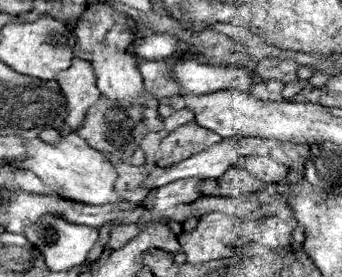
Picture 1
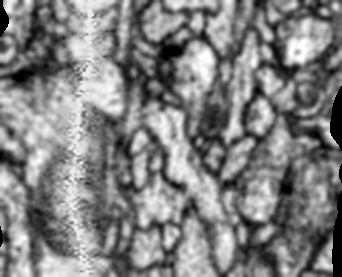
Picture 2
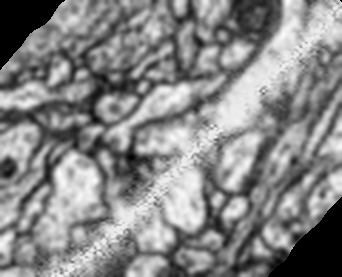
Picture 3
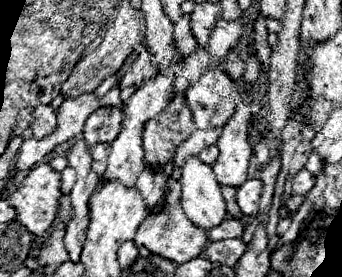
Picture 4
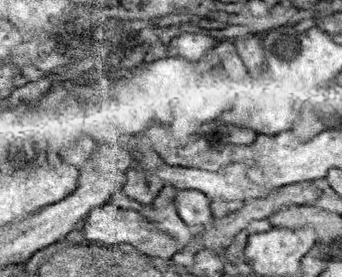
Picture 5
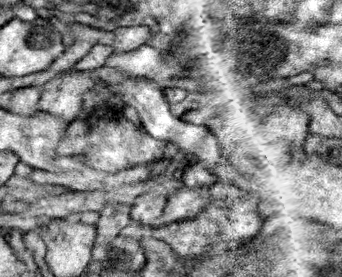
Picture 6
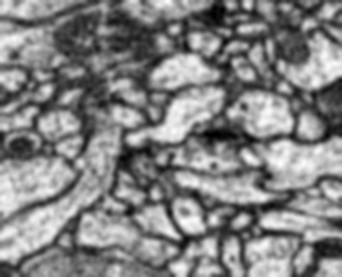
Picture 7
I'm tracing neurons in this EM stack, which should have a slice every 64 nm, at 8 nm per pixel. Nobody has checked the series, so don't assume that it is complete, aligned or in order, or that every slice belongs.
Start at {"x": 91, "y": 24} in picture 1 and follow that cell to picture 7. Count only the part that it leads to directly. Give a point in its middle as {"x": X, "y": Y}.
{"x": 257, "y": 57}

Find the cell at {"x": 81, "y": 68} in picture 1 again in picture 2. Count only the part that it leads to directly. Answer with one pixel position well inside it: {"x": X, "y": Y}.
{"x": 155, "y": 23}

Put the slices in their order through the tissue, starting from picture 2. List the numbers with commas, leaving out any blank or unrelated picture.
2, 6, 7, 5, 4, 3, 1

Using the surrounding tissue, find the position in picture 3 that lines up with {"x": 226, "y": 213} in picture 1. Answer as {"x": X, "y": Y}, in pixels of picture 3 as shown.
{"x": 142, "y": 56}

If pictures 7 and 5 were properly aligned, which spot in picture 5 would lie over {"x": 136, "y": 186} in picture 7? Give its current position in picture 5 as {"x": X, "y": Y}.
{"x": 148, "y": 184}

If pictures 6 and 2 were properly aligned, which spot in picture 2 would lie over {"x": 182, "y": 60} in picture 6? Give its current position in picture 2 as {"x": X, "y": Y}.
{"x": 95, "y": 143}

